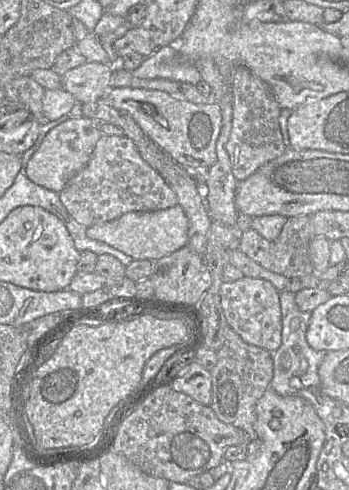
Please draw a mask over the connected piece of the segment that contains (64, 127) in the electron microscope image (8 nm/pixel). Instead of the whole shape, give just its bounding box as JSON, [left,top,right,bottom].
[27,116,102,193]

